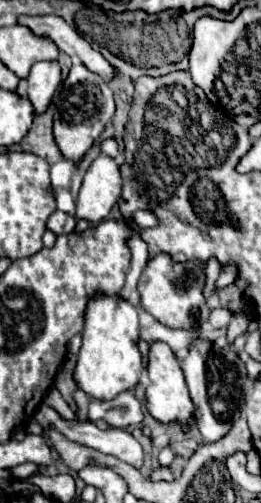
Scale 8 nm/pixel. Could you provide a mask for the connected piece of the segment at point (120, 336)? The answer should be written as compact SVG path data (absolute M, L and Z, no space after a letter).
M96 295L90 299L86 309L86 323L82 331L82 347L74 367L74 381L90 399L110 401L124 391L132 391L142 375L142 355L138 351L138 313L136 309L120 299Z

